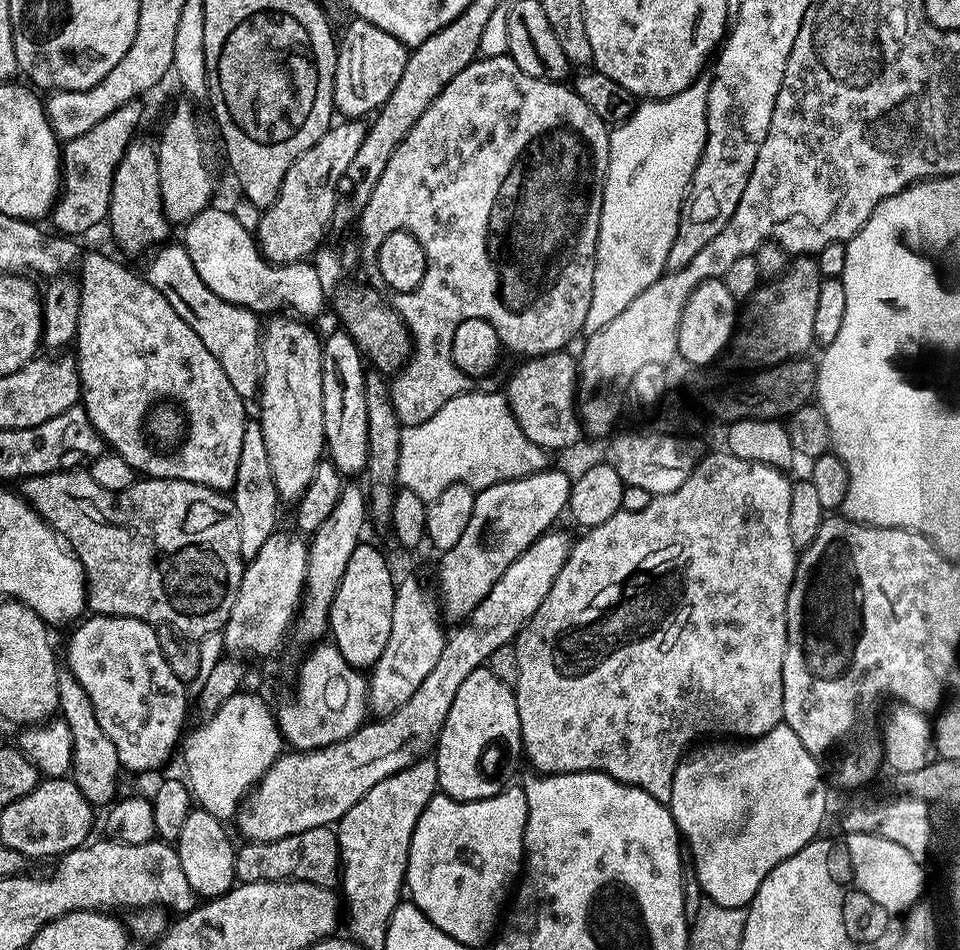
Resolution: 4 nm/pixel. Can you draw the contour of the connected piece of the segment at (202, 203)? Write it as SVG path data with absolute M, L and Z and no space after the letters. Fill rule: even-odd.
M188 104L178 105L173 110L172 117L165 122L156 153L164 213L177 226L193 220L202 209L213 203L212 172L204 161L204 148L200 145L200 132L196 129L196 116L191 108L193 105Z

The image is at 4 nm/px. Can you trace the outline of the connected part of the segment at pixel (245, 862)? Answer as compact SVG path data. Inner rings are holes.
M331 827L302 830L302 834L290 834L274 842L254 840L241 845L236 848L236 880L242 884L267 880L305 880L311 884L332 886L340 875L340 847Z

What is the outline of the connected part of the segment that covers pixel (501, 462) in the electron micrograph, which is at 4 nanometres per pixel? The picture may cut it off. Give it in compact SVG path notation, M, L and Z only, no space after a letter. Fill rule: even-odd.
M476 391L450 398L434 418L426 418L420 425L401 427L396 475L399 487L414 490L427 502L438 498L446 486L465 484L479 490L549 467L549 453L526 438L508 407L508 398L499 391Z

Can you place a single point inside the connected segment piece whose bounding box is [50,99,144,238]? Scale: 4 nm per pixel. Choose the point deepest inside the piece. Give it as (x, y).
(88, 162)

